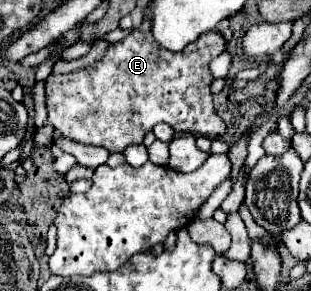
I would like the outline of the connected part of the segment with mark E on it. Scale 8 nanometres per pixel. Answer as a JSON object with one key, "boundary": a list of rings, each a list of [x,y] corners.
{"boundary":[[[145,18],[139,28],[133,28],[133,32],[115,44],[109,44],[103,58],[87,68],[55,76],[51,74],[47,78],[45,90],[47,90],[47,108],[49,108],[49,124],[81,142],[91,146],[103,146],[109,152],[123,152],[129,144],[141,144],[143,136],[159,122],[165,122],[175,128],[175,134],[193,134],[193,136],[223,136],[225,124],[213,110],[213,98],[211,98],[211,82],[213,74],[209,70],[209,62],[225,52],[227,42],[219,32],[205,32],[197,42],[185,46],[181,52],[169,52],[167,48],[159,46],[159,42],[151,34],[151,22]]]}

